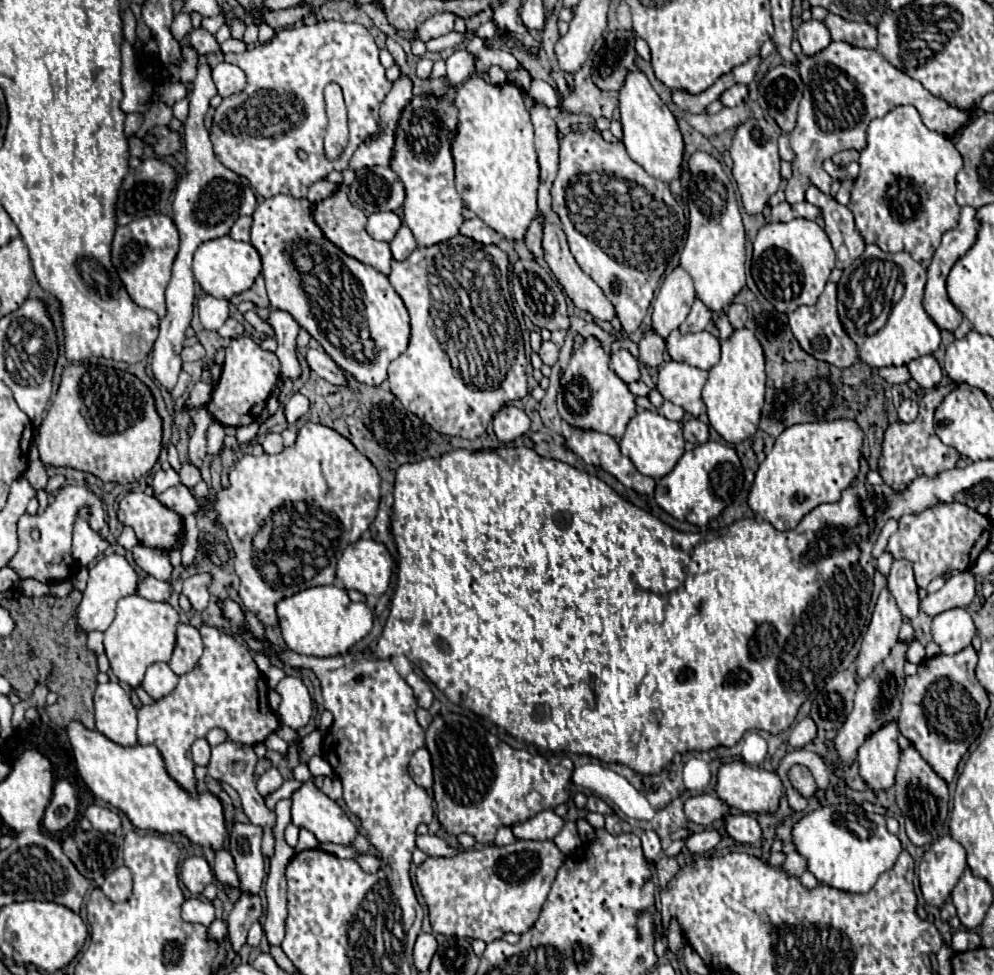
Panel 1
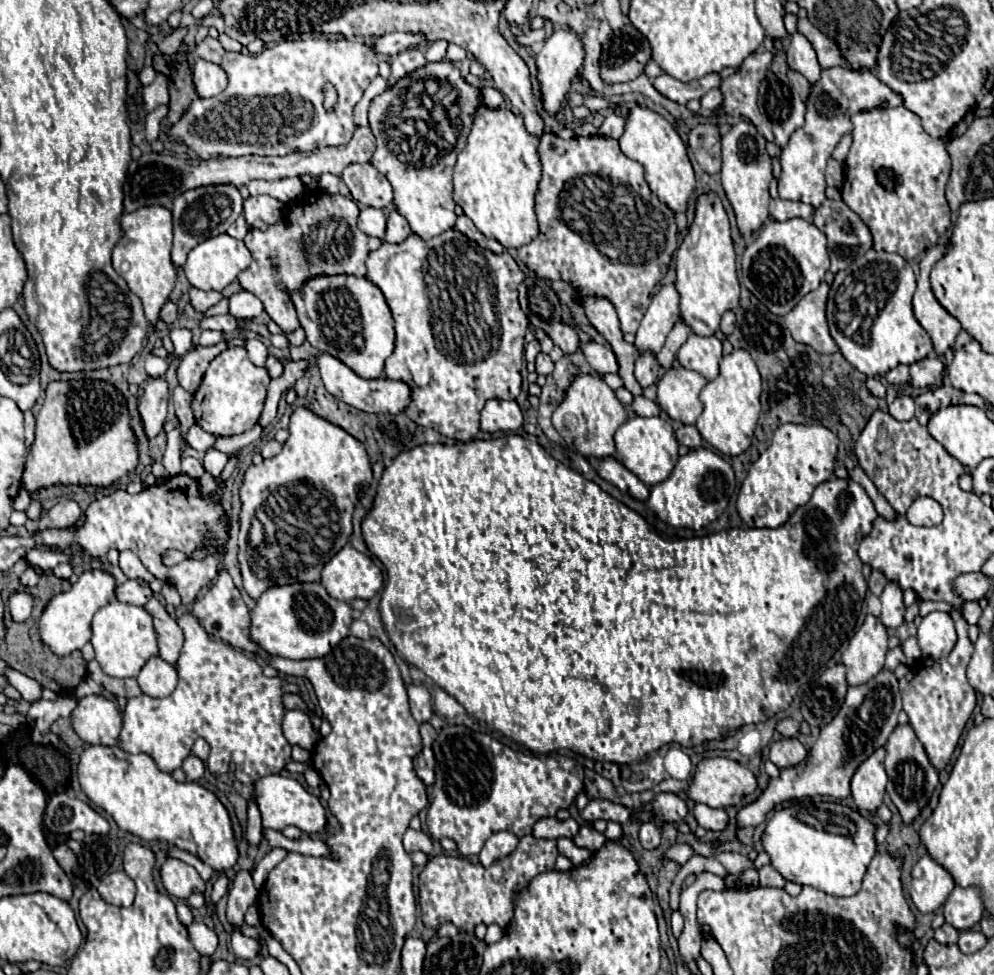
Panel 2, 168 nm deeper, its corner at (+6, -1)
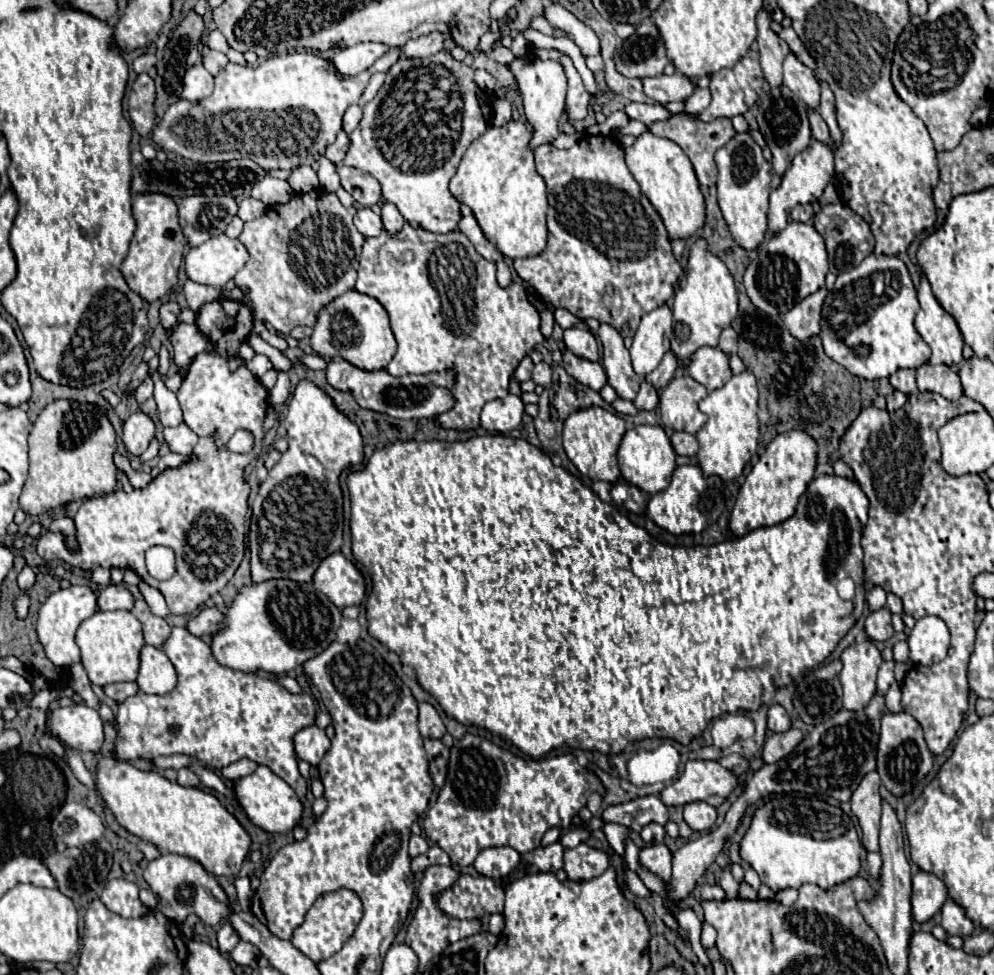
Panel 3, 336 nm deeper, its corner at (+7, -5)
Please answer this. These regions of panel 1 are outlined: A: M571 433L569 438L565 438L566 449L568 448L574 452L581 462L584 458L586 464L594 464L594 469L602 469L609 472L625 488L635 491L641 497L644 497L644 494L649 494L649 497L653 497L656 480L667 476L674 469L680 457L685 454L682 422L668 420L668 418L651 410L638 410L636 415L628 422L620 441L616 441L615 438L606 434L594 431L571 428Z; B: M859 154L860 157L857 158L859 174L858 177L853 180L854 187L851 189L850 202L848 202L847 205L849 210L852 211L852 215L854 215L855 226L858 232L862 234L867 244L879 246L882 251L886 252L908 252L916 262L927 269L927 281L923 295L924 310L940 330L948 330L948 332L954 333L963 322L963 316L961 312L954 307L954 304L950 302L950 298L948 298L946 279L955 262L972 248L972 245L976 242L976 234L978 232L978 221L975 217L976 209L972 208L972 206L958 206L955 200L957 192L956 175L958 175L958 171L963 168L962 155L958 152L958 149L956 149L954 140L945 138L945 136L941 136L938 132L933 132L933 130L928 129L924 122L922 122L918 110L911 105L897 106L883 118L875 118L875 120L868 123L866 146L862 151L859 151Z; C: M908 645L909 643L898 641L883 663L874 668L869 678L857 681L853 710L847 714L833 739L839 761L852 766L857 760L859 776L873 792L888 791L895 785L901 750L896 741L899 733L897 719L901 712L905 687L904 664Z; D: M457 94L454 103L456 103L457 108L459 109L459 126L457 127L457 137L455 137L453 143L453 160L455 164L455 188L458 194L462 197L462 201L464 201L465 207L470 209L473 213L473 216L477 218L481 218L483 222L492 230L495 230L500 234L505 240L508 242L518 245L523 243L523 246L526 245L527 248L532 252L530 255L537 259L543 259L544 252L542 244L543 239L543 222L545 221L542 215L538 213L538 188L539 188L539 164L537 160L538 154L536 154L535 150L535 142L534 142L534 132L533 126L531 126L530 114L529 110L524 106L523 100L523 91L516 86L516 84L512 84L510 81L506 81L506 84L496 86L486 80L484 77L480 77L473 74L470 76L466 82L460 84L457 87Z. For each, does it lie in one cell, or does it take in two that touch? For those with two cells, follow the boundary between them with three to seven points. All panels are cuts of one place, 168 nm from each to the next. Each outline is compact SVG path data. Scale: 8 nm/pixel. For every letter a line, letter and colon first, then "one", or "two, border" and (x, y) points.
A: two, border (618, 441), (619, 449), (633, 465), (641, 473), (655, 480)
B: two, border (961, 207), (957, 224), (941, 236), (940, 242), (926, 267)
C: two, border (896, 721), (891, 721), (875, 732), (858, 749), (857, 759)
D: two, border (538, 214), (527, 226), (526, 232), (523, 235), (523, 242)

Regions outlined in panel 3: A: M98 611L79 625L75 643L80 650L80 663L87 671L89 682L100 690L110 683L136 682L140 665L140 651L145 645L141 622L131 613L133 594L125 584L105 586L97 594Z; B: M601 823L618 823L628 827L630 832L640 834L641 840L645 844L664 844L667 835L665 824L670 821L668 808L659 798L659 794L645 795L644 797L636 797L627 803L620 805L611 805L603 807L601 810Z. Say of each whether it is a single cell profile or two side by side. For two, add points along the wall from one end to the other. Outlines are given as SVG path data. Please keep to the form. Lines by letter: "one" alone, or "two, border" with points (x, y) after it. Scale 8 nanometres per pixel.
A: two, border (98, 610), (114, 610), (129, 610)
B: two, border (663, 826), (658, 822), (649, 822), (640, 833)

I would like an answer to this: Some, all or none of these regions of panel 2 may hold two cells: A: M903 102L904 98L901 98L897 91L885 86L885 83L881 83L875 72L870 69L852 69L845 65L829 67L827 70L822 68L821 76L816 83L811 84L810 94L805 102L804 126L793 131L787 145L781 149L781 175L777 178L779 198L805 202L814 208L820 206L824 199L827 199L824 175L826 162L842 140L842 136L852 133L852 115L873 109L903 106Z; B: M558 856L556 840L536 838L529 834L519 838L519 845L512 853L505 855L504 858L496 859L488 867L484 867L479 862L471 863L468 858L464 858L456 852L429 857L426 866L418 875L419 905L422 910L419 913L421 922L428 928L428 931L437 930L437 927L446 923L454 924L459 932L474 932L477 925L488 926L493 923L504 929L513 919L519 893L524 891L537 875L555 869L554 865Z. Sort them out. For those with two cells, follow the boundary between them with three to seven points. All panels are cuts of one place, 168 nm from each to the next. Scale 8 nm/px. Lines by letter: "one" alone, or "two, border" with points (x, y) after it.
A: one
B: one

